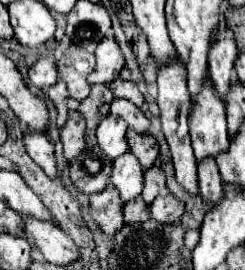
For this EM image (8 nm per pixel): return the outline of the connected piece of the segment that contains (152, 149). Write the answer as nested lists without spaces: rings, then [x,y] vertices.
[[[129,129],[127,131],[127,143],[129,143],[129,151],[139,159],[143,171],[151,169],[157,155],[159,155],[159,145],[155,143],[155,139],[151,135],[131,133],[131,129]]]

